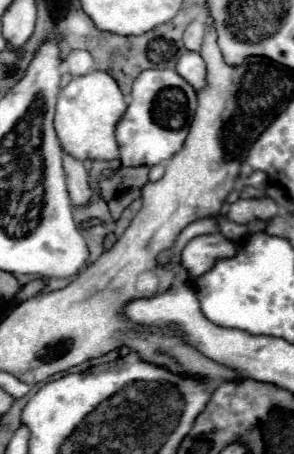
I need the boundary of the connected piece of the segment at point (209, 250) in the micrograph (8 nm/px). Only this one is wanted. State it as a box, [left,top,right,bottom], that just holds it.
[182,232,236,282]

